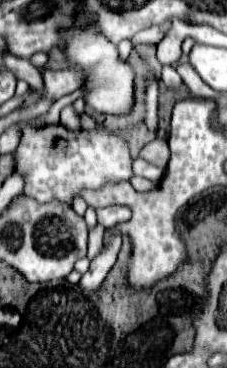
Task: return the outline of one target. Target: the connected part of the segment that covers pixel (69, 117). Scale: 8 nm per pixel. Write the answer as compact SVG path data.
M68 105L68 107L62 109L62 113L60 113L60 123L62 123L66 129L70 129L70 131L80 129L80 115L78 115L78 111L74 109L74 105Z

